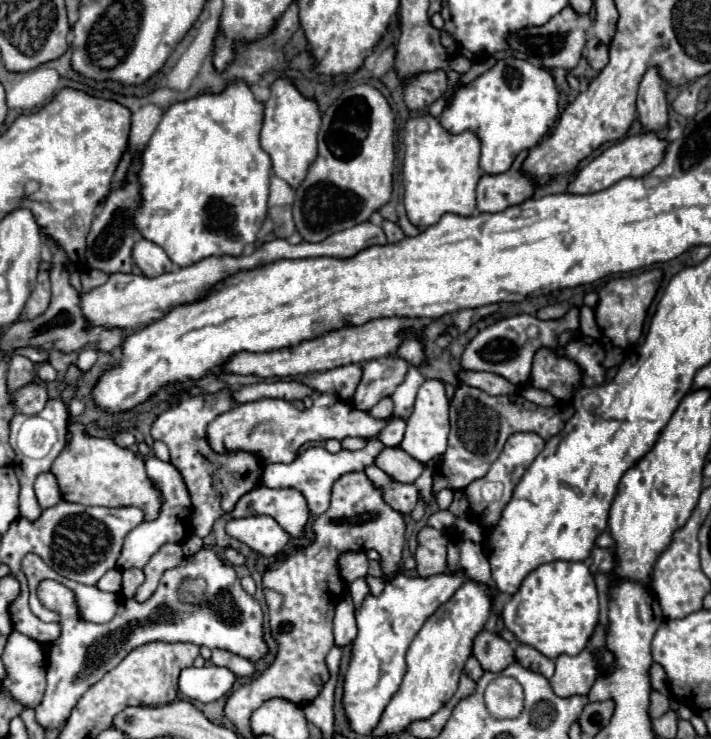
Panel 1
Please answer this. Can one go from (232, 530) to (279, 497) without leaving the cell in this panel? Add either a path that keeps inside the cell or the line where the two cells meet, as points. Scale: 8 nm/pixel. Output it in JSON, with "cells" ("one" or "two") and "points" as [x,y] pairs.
{"cells":"two","points":[[229,518],[261,515],[272,516],[291,537]]}

